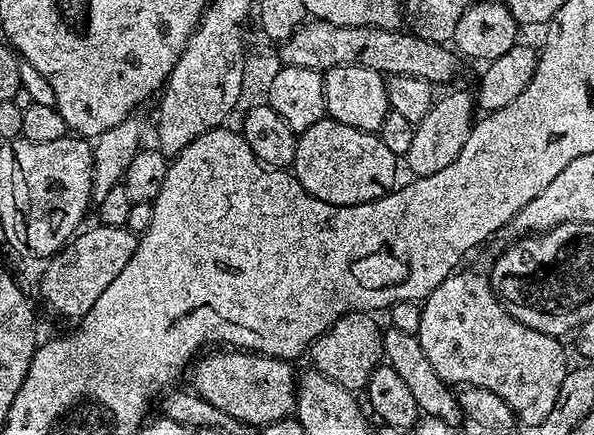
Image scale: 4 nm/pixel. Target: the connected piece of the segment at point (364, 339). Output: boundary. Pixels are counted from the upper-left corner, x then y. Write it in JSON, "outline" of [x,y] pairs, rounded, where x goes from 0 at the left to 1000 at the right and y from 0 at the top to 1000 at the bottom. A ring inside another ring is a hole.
{"outline":[[[588,715],[582,724],[574,724],[520,800],[519,816],[529,823],[527,851],[566,876],[566,885],[579,885],[579,894],[598,903],[614,901],[630,851],[646,825],[643,811],[646,761],[645,754],[636,754],[636,743],[630,733],[635,731],[614,715]]]}

